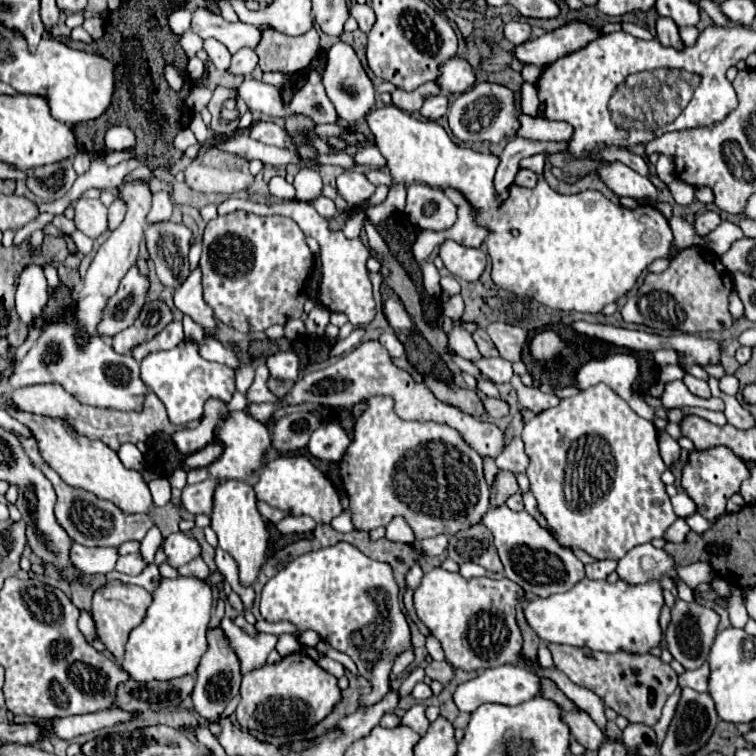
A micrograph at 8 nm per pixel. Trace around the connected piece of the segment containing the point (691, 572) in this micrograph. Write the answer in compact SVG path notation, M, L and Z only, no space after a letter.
M697 562L686 567L677 566L677 575L692 590L701 583L710 583L715 576L714 570L707 562Z

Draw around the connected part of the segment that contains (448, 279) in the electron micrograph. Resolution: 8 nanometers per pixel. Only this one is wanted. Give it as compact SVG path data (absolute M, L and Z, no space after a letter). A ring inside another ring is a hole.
M442 276L440 286L442 286L442 294L446 294L446 296L454 296L460 292L460 284L454 276Z

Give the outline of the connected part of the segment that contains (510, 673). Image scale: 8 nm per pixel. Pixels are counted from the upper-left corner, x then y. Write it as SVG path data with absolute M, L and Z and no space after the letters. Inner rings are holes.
M504 664L498 668L490 668L480 672L476 678L460 684L454 692L454 702L462 712L474 712L482 704L504 704L504 706L514 706L524 700L530 700L534 696L540 696L540 678L534 676L524 666L514 666L514 664Z

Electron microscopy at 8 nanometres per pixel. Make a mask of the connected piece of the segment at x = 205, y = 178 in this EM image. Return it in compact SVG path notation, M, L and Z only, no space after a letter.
M222 150L200 152L184 170L186 184L198 192L234 194L252 186L254 176L248 172L248 160Z

